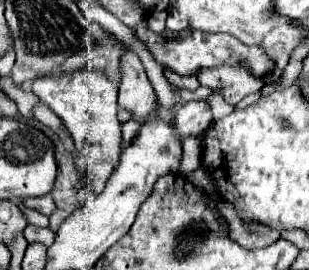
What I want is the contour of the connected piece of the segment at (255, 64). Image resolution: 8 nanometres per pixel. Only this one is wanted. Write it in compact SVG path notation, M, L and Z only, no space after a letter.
M140 22L134 28L134 36L146 46L148 52L152 52L154 60L162 68L176 72L180 76L196 74L202 68L218 68L224 64L238 66L238 62L246 62L246 66L250 66L254 74L262 74L262 76L274 70L274 60L270 60L270 56L260 46L246 46L228 34L206 34L200 30L182 30L182 32L164 30L162 34L154 34L146 22Z

